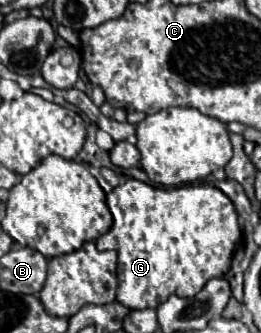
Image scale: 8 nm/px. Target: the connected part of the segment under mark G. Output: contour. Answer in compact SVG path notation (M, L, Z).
M129 178L107 194L107 206L113 214L113 226L107 234L97 238L99 250L117 250L117 302L129 310L157 308L167 302L171 294L195 296L207 280L221 278L233 260L233 252L241 242L241 226L237 210L227 194L211 184L187 184L187 186L160 188Z

